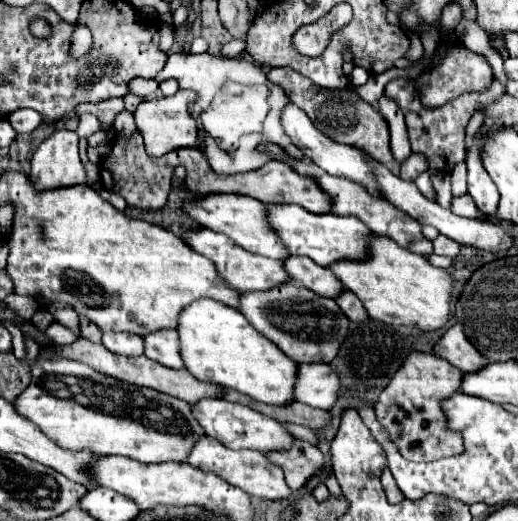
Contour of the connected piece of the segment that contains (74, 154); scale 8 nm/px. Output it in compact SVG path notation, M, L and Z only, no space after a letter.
M70 130L54 132L46 142L42 142L38 146L38 150L34 152L30 164L32 164L30 180L32 180L32 184L38 192L54 190L54 188L68 188L68 186L74 186L74 184L86 184L86 186L90 186L98 192L102 190L100 182L90 184L88 178L86 178L86 170L80 162L80 156L78 156L78 134L76 132L70 132Z

